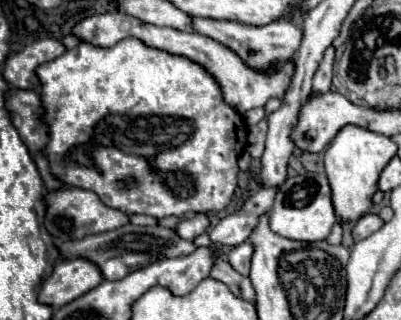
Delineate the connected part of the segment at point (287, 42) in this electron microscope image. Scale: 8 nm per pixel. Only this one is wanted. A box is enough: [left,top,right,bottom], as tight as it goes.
[192,18,302,70]

